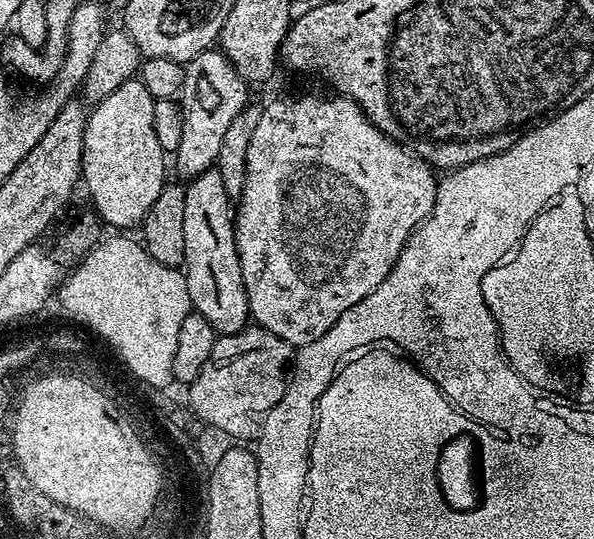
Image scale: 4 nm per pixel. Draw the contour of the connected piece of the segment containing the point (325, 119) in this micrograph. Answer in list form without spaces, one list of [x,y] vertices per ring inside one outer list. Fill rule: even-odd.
[[[300,94],[297,98],[276,98],[260,111],[258,128],[254,128],[254,136],[250,136],[250,148],[246,148],[246,180],[240,197],[234,206],[234,221],[236,223],[236,247],[238,260],[242,268],[242,284],[246,284],[248,297],[248,313],[255,325],[264,330],[274,332],[282,340],[286,340],[293,348],[299,348],[318,340],[322,332],[326,332],[346,312],[346,308],[354,308],[386,276],[390,276],[390,268],[398,260],[402,248],[407,244],[409,236],[416,227],[428,218],[428,213],[436,203],[437,175],[433,167],[422,158],[417,158],[407,145],[383,134],[364,114],[353,98],[343,96],[328,96],[319,98],[316,94]]]

